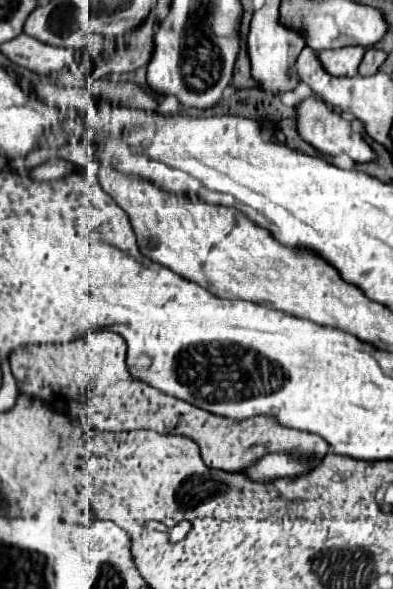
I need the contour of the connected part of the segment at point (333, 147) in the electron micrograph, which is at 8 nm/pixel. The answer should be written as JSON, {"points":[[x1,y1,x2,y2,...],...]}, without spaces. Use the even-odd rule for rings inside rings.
{"points":[[306,98,302,102,296,104,296,128,298,134,304,142,308,142,310,146,314,146,318,152,322,154,330,154,336,156,340,152,348,154,354,162,372,162,374,160,374,152,372,148,364,142,364,138,360,134,354,134,350,128,350,122,344,120,340,114,336,114,332,108,328,108,322,100,318,98]]}

